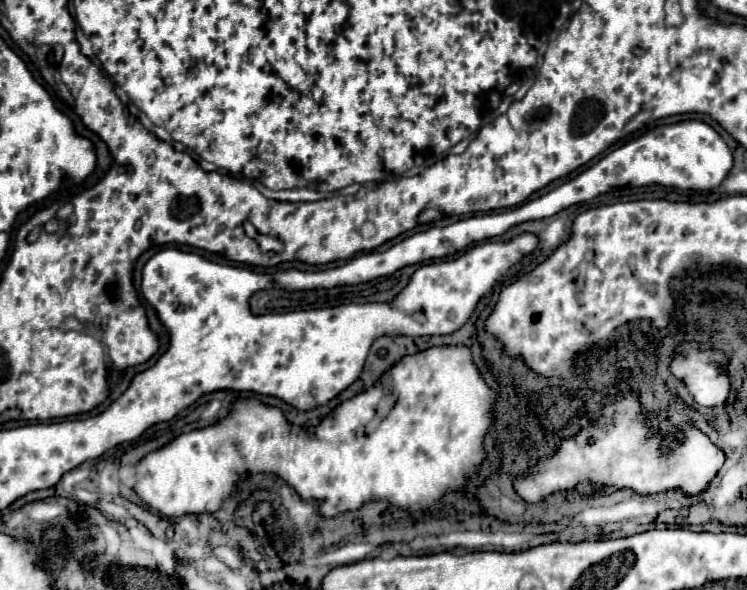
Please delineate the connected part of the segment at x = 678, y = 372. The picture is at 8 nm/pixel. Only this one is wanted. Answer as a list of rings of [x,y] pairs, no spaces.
[[[697,350],[691,356],[677,356],[675,360],[671,360],[669,370],[671,370],[671,376],[675,376],[685,384],[685,388],[693,396],[695,406],[721,408],[727,402],[731,392],[731,376],[723,370],[725,362],[727,362],[727,354],[719,350],[705,350],[705,352]]]

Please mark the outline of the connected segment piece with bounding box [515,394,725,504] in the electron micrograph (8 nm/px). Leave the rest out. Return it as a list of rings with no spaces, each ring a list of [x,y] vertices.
[[[635,394],[617,398],[605,408],[601,420],[583,428],[573,440],[561,442],[559,452],[531,468],[529,476],[519,476],[515,480],[517,494],[533,504],[557,490],[573,488],[579,482],[601,484],[605,486],[605,492],[617,488],[633,488],[637,494],[657,494],[663,490],[681,488],[691,496],[705,490],[725,460],[723,452],[713,446],[705,434],[695,430],[691,424],[685,424],[683,444],[667,454],[659,454],[659,440],[649,436],[639,412],[641,408]]]

